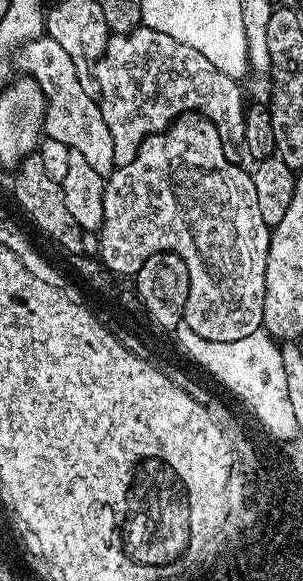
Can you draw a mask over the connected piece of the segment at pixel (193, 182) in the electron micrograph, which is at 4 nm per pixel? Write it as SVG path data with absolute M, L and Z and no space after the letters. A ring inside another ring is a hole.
M186 114L182 119L169 134L147 136L138 150L138 156L124 167L117 166L107 176L103 184L104 221L98 231L101 247L98 255L112 274L133 276L145 261L144 239L140 233L144 225L144 203L130 203L138 199L138 195L142 201L142 191L130 191L138 187L128 183L126 173L140 169L138 175L174 179L174 199L178 199L178 207L190 207L190 227L198 227L198 235L194 235L194 247L186 251L184 259L191 278L184 322L208 341L240 341L240 337L248 337L248 333L238 329L234 331L238 315L236 311L244 307L238 303L244 301L244 289L236 289L236 285L242 287L248 279L266 279L266 271L242 267L240 261L248 251L240 249L234 241L232 223L266 225L266 222L264 217L260 217L260 205L256 205L253 174L247 168L245 171L238 167L242 165L235 160L224 157L223 141L216 125L204 116L193 118ZM151 163L158 167L158 171L146 171Z

